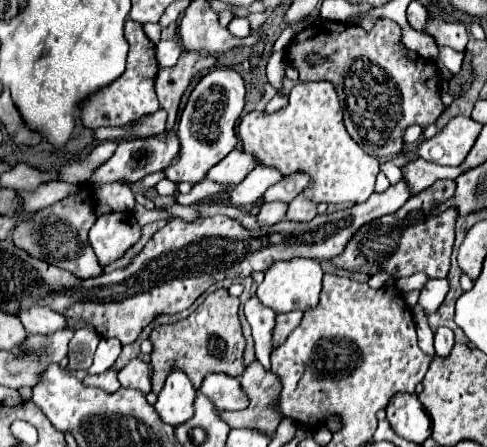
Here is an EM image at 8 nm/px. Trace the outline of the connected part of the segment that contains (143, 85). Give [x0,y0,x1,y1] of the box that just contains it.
[80,20,160,128]

